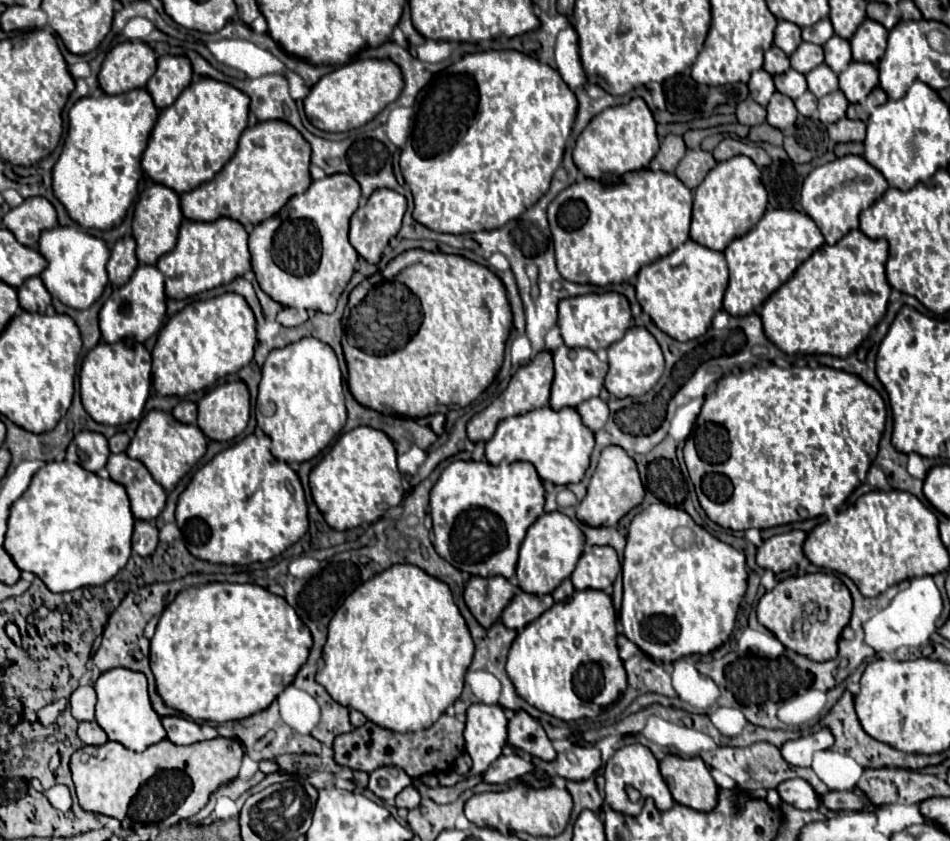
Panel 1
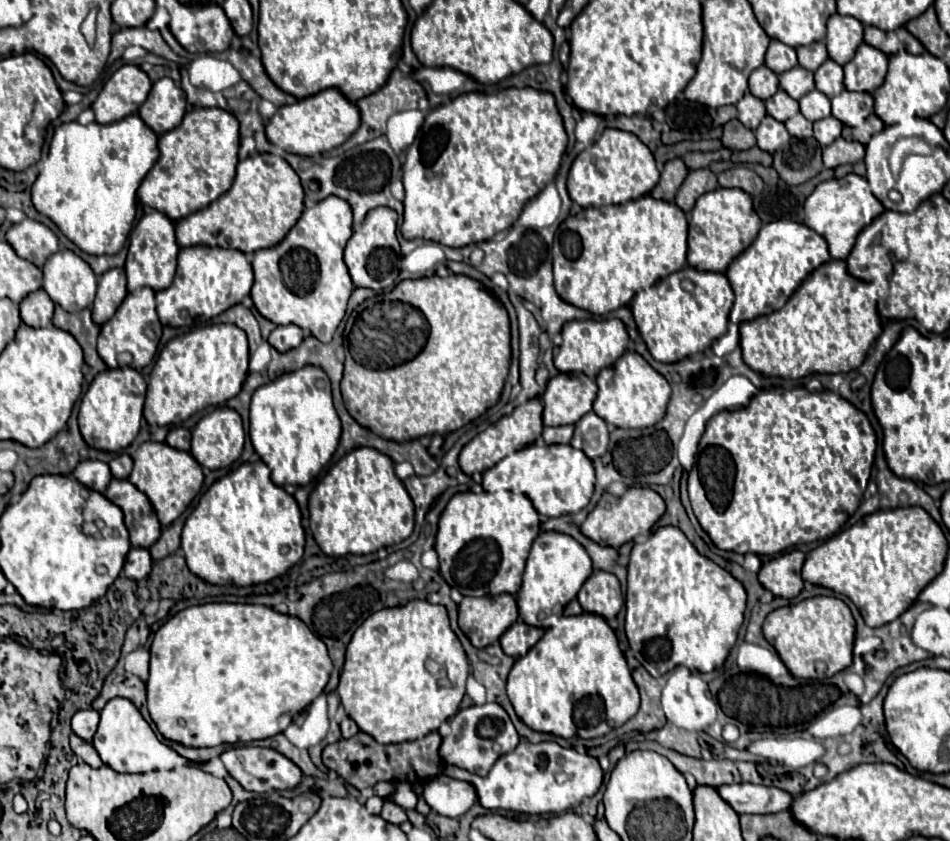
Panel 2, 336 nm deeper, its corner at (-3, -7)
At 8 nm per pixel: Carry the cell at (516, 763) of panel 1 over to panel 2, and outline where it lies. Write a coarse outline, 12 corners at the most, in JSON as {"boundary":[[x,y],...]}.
{"boundary":[[438,774],[424,784],[424,800],[456,818],[478,802],[470,782]]}

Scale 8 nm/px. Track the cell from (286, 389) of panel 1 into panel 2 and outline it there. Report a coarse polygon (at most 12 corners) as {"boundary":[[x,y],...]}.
{"boundary":[[328,374],[260,386],[250,438],[278,486],[304,486],[340,440]]}

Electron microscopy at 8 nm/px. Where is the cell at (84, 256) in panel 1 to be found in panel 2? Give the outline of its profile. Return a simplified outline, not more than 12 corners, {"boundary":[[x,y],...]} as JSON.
{"boundary":[[72,250],[52,254],[44,290],[66,312],[94,302],[96,274]]}

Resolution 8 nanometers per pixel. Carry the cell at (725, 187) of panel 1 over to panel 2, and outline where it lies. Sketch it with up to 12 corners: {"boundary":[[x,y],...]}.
{"boundary":[[740,188],[702,194],[688,264],[726,272],[760,232]]}

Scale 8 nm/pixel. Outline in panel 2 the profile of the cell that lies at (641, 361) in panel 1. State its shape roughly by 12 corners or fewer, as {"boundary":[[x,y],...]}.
{"boundary":[[638,352],[596,376],[594,412],[618,428],[662,419],[670,384]]}

